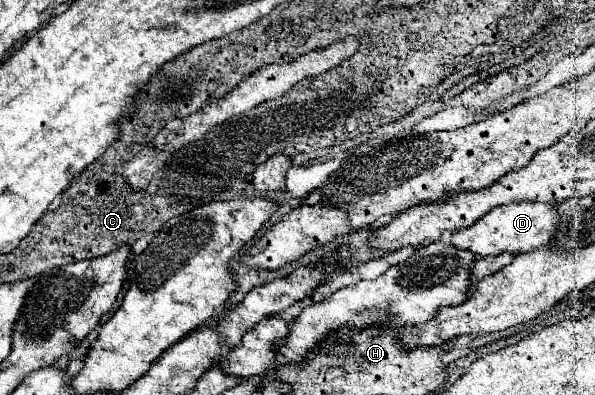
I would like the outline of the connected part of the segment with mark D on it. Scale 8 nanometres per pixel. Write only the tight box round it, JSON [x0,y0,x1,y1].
[450,201,558,257]

